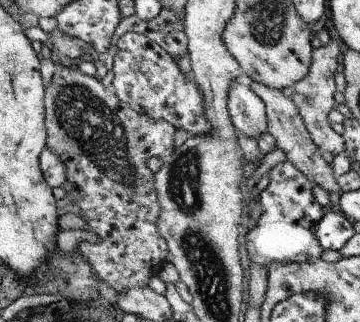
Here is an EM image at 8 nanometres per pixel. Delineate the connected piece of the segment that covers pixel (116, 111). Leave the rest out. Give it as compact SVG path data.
M56 65L56 71L52 75L50 84L44 85L43 89L43 106L44 110L44 125L46 128L45 147L51 149L51 152L64 164L65 167L65 182L62 187L67 193L66 197L70 202L74 201L76 206L80 208L82 212L82 218L90 227L87 231L96 233L100 238L100 241L96 244L89 244L87 242L80 242L77 245L78 251L84 256L84 259L93 267L93 270L97 273L97 277L104 281L108 287L112 287L118 294L125 292L132 288L146 288L148 287L148 279L151 275L154 275L156 271L166 262L166 254L168 253L167 245L165 241L160 237L157 230L157 217L159 212L159 205L157 197L155 196L155 187L153 186L153 174L145 164L150 158L161 158L163 161L172 153L173 139L175 127L167 123L164 120L153 120L144 114L138 113L130 109L128 104L123 104L111 91L110 88L104 87L101 80L93 76L82 74L76 69L75 66L62 66Z

